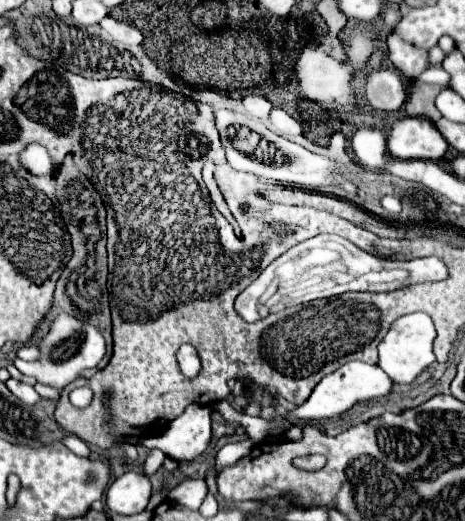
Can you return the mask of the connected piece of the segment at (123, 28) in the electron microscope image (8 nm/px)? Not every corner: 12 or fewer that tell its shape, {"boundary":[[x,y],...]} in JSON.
{"boundary":[[105,17],[100,24],[125,50],[141,45],[144,36],[127,22]]}

